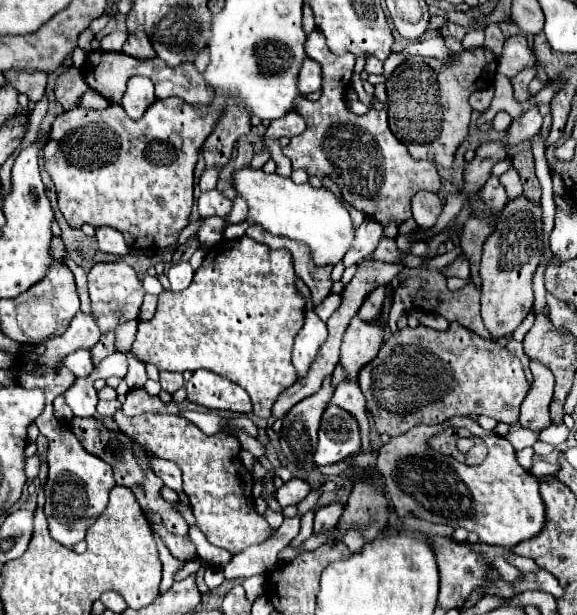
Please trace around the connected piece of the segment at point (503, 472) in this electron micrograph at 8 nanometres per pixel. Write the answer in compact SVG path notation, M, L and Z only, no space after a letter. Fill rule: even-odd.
M452 418L438 426L426 426L426 424L414 426L406 434L396 436L388 444L384 444L378 450L378 454L380 456L376 458L376 468L378 472L382 472L388 498L398 516L414 516L434 524L450 524L454 528L466 528L468 532L476 532L482 542L502 548L512 548L522 540L534 538L544 526L544 502L540 498L536 478L532 478L530 472L522 470L522 466L516 460L516 450L506 438L480 428L476 420ZM446 428L466 428L474 436L480 436L488 446L488 458L480 466L468 466L468 464L460 464L454 458L444 458L440 452L432 450L428 446L428 440Z

